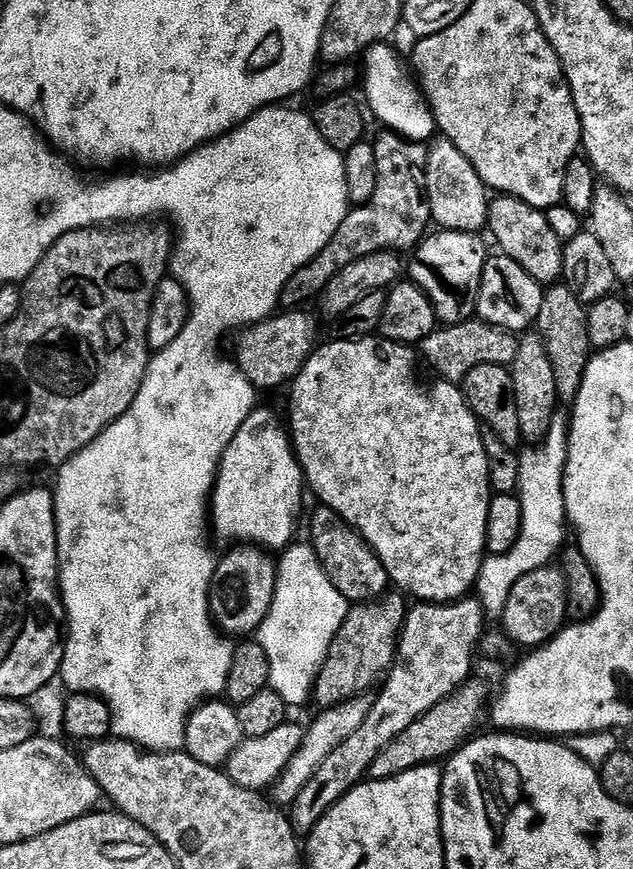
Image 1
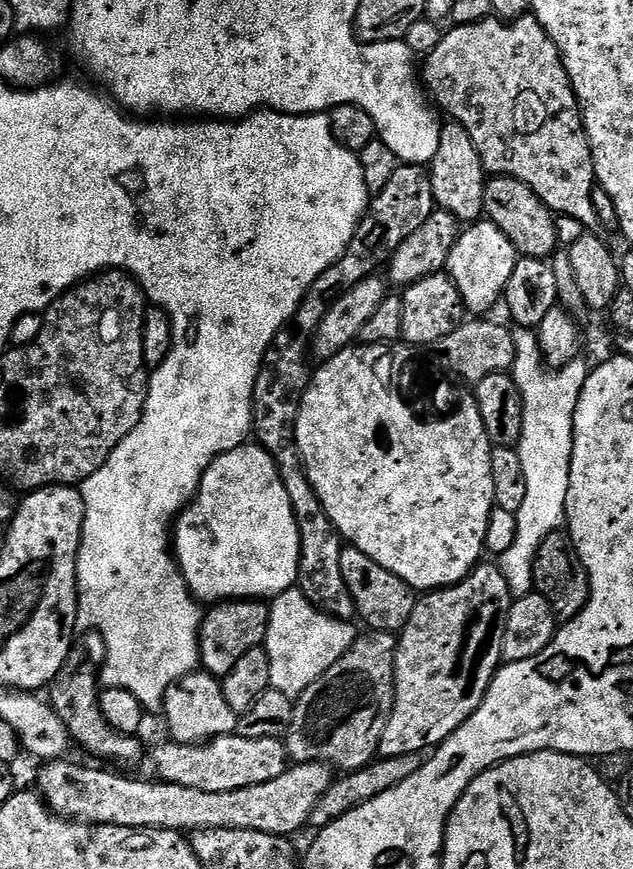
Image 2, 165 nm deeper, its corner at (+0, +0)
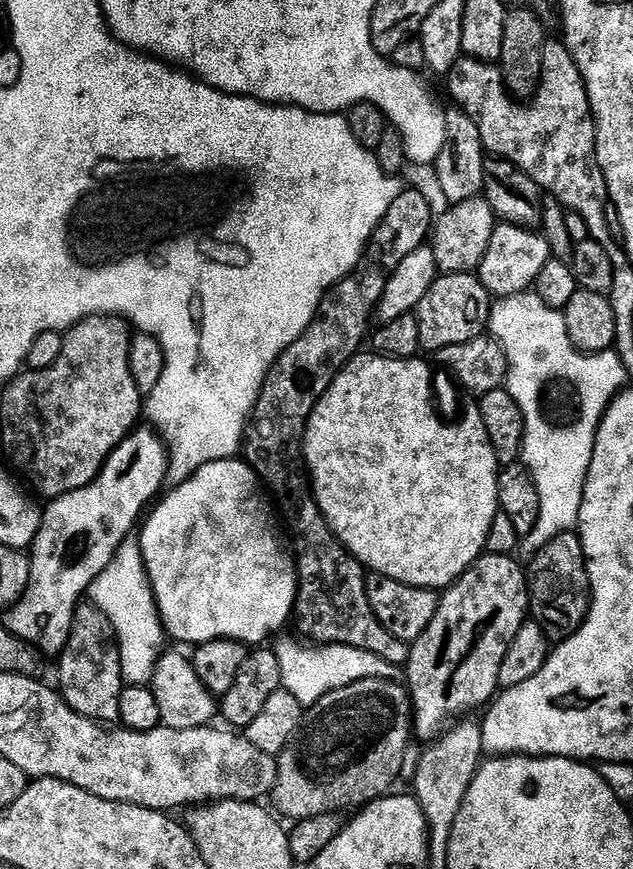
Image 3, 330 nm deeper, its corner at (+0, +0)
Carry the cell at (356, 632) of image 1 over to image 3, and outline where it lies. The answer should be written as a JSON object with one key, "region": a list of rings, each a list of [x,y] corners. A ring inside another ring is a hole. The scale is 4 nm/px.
{"region":[[[362,678],[350,686],[330,690],[330,694],[318,698],[318,702],[305,711],[294,747],[287,753],[288,761],[277,767],[276,787],[270,793],[270,800],[276,803],[275,811],[295,822],[327,812],[343,813],[344,808],[359,810],[373,800],[389,795],[393,791],[392,783],[404,768],[408,739],[413,739],[413,736],[412,705],[403,683],[382,678]]]}

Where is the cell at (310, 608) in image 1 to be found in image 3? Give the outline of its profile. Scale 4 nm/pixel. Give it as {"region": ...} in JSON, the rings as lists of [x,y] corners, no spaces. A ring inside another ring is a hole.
{"region":[[[277,639],[274,651],[278,658],[278,666],[282,666],[280,683],[298,702],[310,706],[318,702],[330,690],[338,690],[342,686],[350,686],[362,678],[382,678],[383,680],[396,680],[397,665],[378,658],[378,654],[370,654],[366,650],[358,650],[354,646],[345,644],[320,644],[313,646],[308,642],[296,640]],[[304,643],[304,644],[299,644]],[[312,647],[312,648],[311,648]]]}

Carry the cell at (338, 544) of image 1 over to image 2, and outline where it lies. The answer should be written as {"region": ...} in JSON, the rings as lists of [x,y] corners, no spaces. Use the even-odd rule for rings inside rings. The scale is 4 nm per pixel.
{"region":[[[351,546],[341,547],[342,578],[346,582],[346,590],[356,604],[356,616],[368,623],[367,627],[374,632],[399,633],[408,624],[410,614],[418,599],[417,593],[402,578],[390,574],[382,566],[378,566],[362,550]]]}

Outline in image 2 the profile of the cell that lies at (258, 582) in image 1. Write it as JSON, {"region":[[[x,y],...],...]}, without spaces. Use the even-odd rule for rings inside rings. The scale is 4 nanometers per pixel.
{"region":[[[226,600],[211,605],[203,613],[200,626],[200,664],[203,671],[223,678],[234,670],[246,650],[261,647],[268,638],[269,611],[269,605],[258,600]]]}

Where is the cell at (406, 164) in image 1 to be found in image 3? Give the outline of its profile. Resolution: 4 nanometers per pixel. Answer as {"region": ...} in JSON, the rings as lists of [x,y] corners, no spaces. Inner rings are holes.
{"region":[[[401,190],[398,198],[394,198],[390,210],[386,210],[382,222],[376,227],[372,237],[368,239],[368,247],[365,248],[364,257],[360,259],[356,271],[351,276],[347,276],[345,280],[340,280],[324,295],[310,327],[278,357],[274,366],[266,374],[260,397],[257,398],[256,407],[252,410],[247,428],[244,429],[242,445],[243,459],[256,469],[265,489],[275,497],[278,504],[278,499],[280,499],[279,507],[282,509],[283,523],[286,525],[287,531],[288,528],[292,531],[292,540],[296,543],[294,559],[298,583],[294,616],[295,620],[297,619],[296,628],[301,632],[299,635],[320,644],[354,646],[358,650],[366,650],[370,654],[378,654],[378,658],[397,666],[407,665],[409,645],[403,640],[394,638],[394,634],[390,634],[378,622],[378,618],[366,598],[364,565],[359,560],[355,560],[347,548],[341,544],[339,538],[332,533],[332,527],[328,525],[322,510],[316,505],[308,469],[302,463],[304,431],[314,406],[322,398],[322,394],[326,394],[332,379],[344,369],[345,364],[353,356],[361,351],[360,343],[363,340],[365,343],[370,332],[368,318],[371,314],[373,317],[379,300],[384,296],[388,277],[394,270],[398,270],[402,258],[414,254],[414,250],[425,247],[433,227],[434,212],[432,216],[431,202],[420,192]]]}

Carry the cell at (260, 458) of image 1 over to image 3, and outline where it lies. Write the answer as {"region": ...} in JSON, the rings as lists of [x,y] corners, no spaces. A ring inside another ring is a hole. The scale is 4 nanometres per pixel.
{"region":[[[229,458],[202,466],[189,480],[171,490],[173,492],[149,514],[148,521],[146,516],[144,533],[138,536],[165,633],[171,639],[173,636],[191,646],[211,640],[239,640],[245,646],[263,645],[267,641],[264,639],[275,637],[288,616],[290,620],[293,615],[298,577],[293,553],[284,549],[284,540],[280,537],[282,524],[277,509],[260,475],[243,459]]]}

